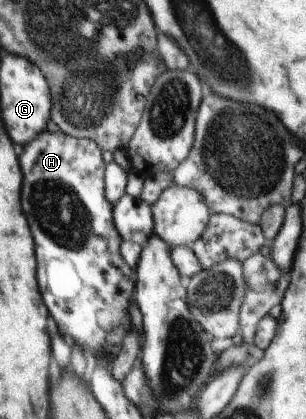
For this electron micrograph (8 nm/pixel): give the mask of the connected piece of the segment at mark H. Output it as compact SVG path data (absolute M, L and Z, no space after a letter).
M43 130L35 140L31 140L31 144L23 146L19 156L19 166L23 170L21 206L35 240L37 284L49 314L65 336L91 350L97 358L109 356L113 361L132 326L127 308L134 302L136 274L119 252L123 240L113 224L113 204L105 196L106 163L101 151L92 140L75 138L63 131Z

